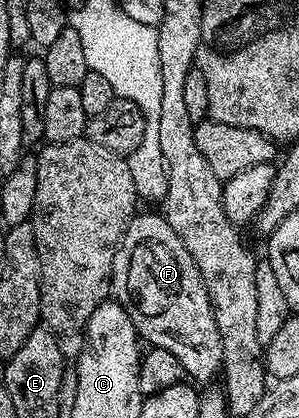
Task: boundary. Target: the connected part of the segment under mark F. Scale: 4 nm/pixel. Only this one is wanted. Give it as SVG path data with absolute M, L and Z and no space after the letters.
M134 214L133 220L123 233L121 244L117 247L113 262L112 294L116 302L120 303L122 309L131 317L138 336L149 347L167 349L167 353L172 353L175 357L179 357L179 361L183 361L183 369L190 380L198 379L193 381L201 385L208 384L216 380L213 379L216 375L218 378L222 374L223 345L215 325L209 294L203 285L203 277L191 253L187 253L183 241L179 241L175 229L167 225L164 214L141 214Z

